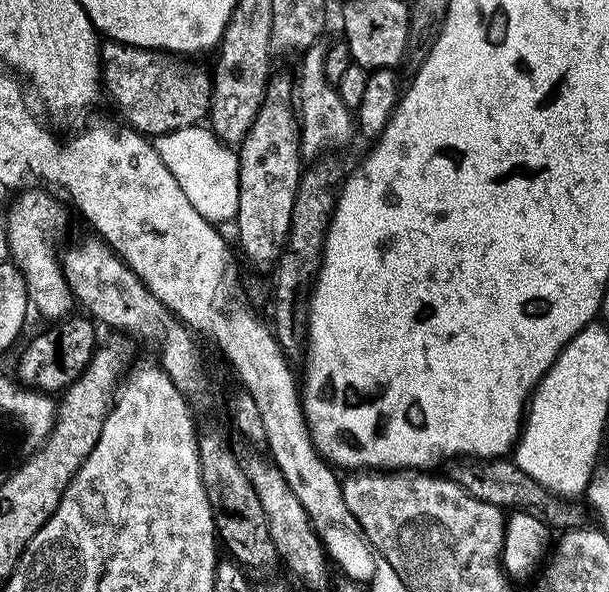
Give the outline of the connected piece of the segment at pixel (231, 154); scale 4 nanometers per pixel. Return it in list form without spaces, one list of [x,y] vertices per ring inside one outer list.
[[[195,124],[155,136],[154,149],[165,167],[176,178],[181,191],[200,215],[213,225],[233,222],[239,209],[239,159],[237,152],[224,145],[209,126]]]

